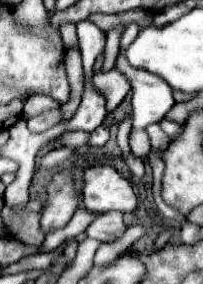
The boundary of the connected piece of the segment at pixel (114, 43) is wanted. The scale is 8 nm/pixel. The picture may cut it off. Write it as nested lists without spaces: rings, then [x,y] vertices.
[[[113,29],[107,32],[106,44],[104,49],[104,65],[100,67],[100,71],[110,71],[114,67],[114,61],[120,50],[122,30]]]

